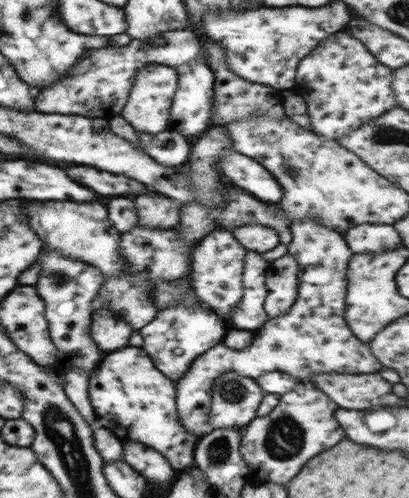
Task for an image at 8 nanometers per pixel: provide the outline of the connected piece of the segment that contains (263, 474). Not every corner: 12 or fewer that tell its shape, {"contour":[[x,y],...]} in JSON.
{"contour":[[309,381],[244,427],[255,482],[290,482],[336,446],[338,405]]}

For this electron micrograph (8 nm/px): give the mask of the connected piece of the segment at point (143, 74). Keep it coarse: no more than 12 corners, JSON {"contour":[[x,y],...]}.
{"contour":[[137,70],[121,115],[134,130],[171,130],[178,71]]}

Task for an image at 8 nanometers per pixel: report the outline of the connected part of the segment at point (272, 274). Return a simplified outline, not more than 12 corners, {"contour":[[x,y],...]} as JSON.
{"contour":[[288,253],[271,263],[266,314],[280,316],[298,298],[298,268]]}

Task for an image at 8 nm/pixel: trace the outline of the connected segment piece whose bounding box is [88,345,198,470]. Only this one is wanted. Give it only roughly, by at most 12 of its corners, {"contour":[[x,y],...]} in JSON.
{"contour":[[142,347],[107,353],[89,376],[99,423],[123,442],[192,466],[198,438],[177,383]]}

